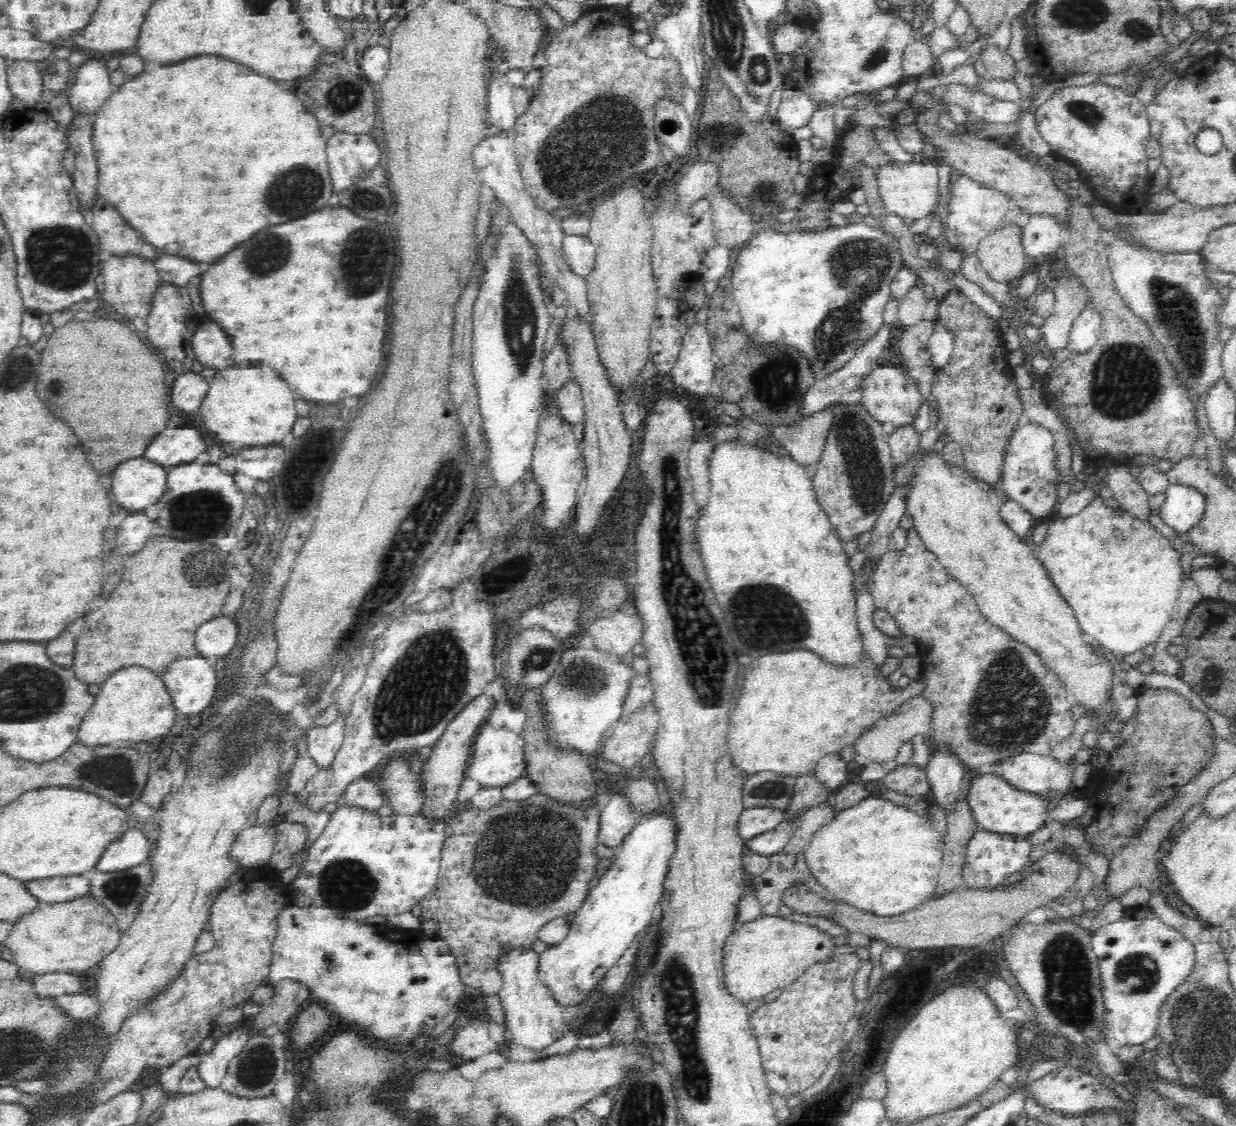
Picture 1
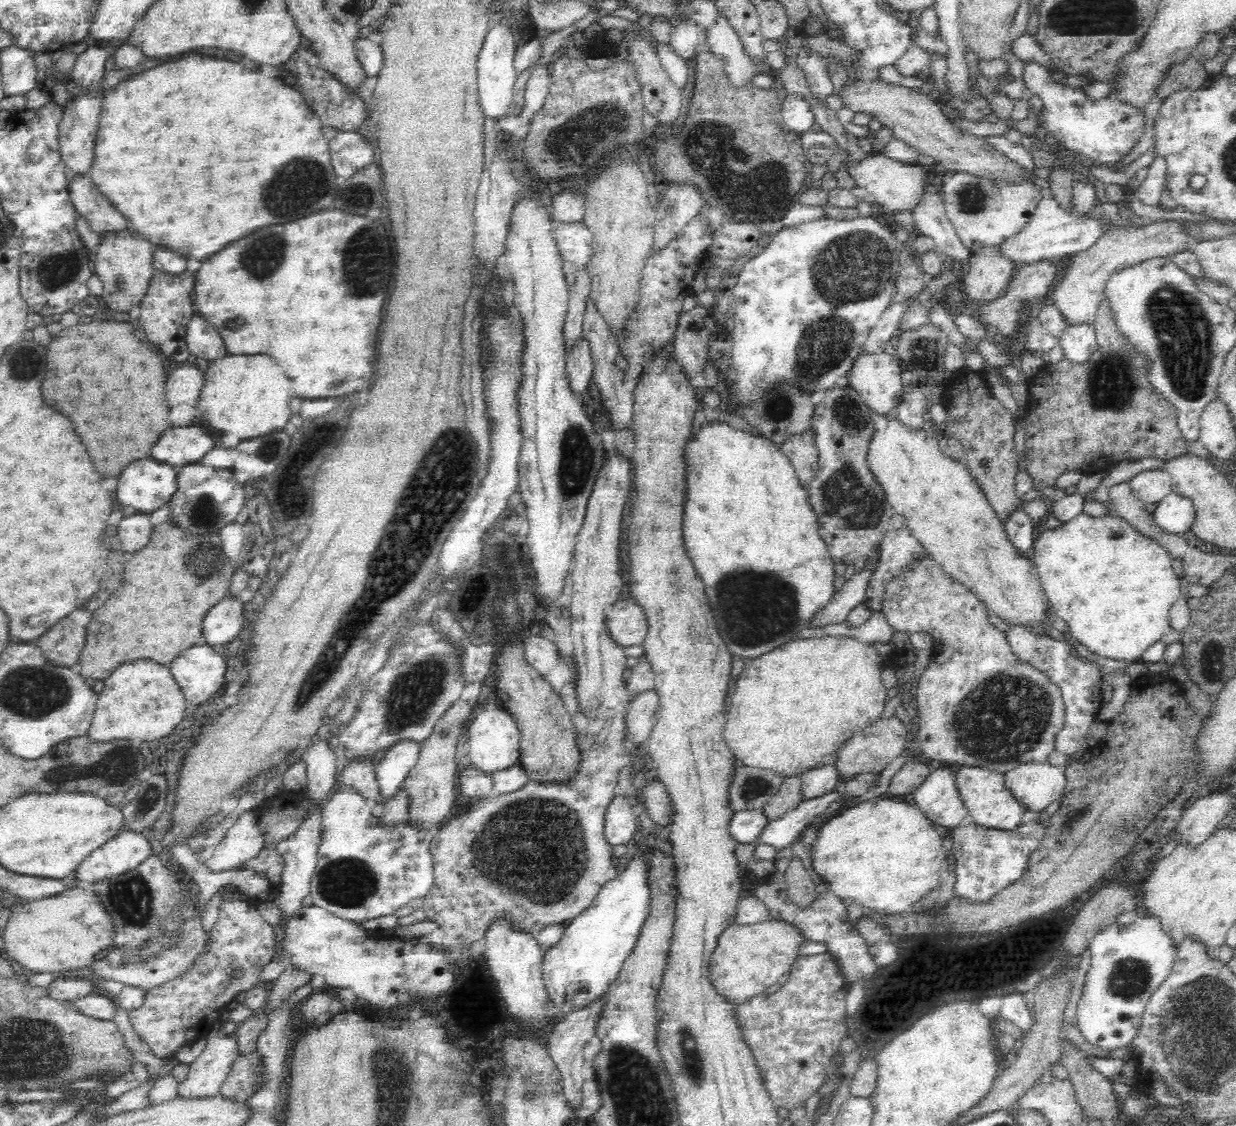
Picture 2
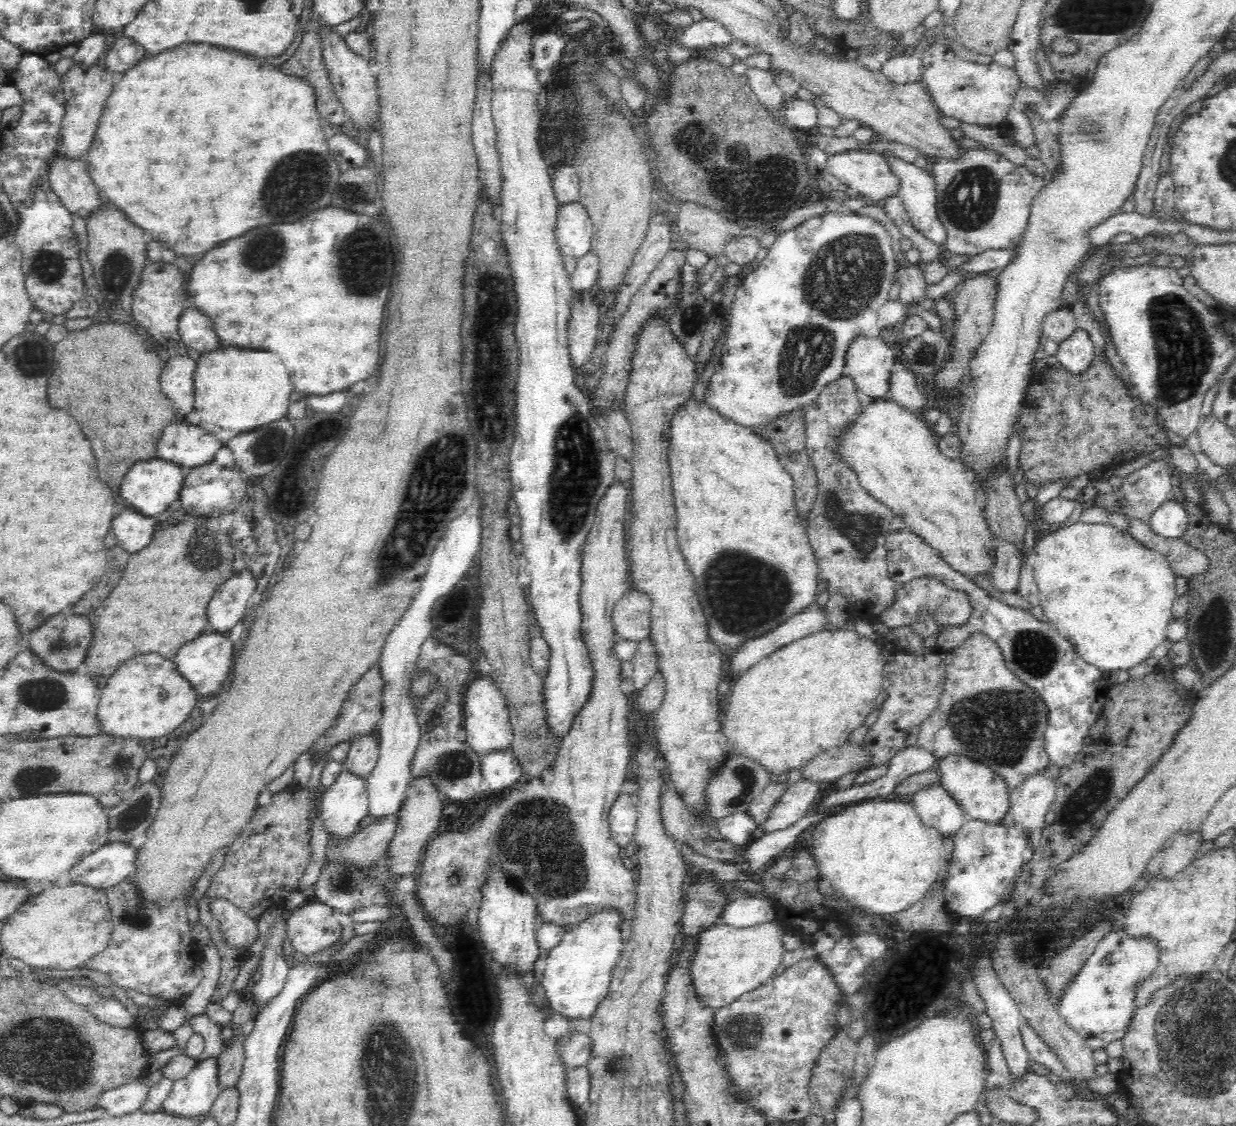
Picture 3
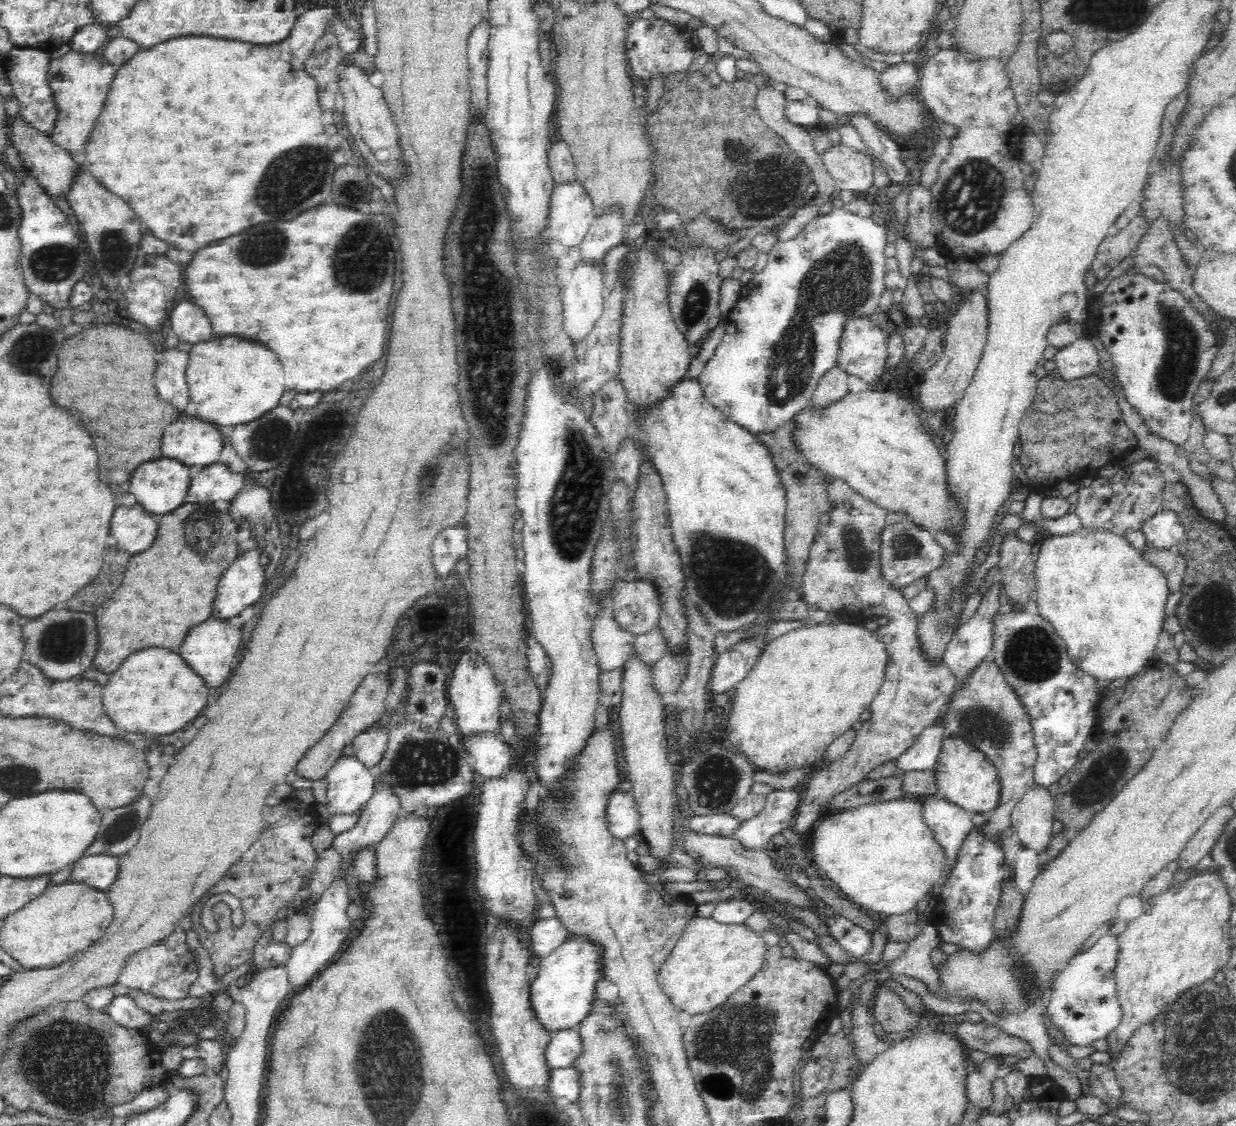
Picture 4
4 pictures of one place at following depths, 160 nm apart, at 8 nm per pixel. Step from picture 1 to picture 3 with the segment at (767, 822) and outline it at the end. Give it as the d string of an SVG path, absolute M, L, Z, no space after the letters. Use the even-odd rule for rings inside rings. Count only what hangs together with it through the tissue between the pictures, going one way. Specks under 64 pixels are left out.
M735 812L716 821L719 834L726 837L736 847L755 840L759 835L759 826L750 813Z

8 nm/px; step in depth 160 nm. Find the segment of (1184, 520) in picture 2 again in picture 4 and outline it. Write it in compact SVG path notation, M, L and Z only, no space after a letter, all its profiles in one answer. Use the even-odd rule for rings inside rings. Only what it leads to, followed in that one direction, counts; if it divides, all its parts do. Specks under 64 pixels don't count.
M1160 509L1152 518L1142 524L1145 542L1154 547L1170 549L1185 540L1186 529L1174 510Z

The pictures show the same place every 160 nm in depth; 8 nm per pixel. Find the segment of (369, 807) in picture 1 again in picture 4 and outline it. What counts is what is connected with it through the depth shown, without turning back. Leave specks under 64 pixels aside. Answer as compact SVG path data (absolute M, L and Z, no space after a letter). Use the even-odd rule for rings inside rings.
M376 725L367 732L354 738L351 742L352 755L367 769L374 771L378 762L384 758L388 740L388 732L384 728Z

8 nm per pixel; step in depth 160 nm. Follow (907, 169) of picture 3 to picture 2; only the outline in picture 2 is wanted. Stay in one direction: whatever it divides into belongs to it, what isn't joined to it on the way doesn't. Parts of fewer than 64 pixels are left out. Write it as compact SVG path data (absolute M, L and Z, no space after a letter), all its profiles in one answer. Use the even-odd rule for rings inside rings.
M927 190L924 201L913 211L912 217L921 235L934 239L937 252L944 258L956 260L966 270L969 268L973 252L961 242L956 229L945 216L940 194Z

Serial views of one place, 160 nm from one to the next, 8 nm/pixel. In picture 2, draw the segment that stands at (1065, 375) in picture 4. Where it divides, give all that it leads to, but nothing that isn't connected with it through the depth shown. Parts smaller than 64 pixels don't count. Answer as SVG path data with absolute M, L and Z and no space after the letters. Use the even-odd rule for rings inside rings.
M1078 324L1063 330L1059 338L1064 358L1072 363L1086 362L1097 345L1095 327L1093 324Z

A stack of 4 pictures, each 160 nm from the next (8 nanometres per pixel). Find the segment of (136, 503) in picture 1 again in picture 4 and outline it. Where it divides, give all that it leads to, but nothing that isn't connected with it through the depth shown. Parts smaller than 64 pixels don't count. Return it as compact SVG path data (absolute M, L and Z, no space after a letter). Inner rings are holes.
M164 458L164 460L158 460L158 462L140 464L134 470L134 474L130 476L130 488L128 490L148 514L159 518L184 504L190 479L188 466Z

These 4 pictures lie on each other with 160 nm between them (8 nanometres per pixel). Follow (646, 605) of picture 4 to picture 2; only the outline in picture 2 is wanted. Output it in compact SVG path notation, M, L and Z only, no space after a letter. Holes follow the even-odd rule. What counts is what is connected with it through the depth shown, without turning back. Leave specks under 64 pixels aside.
M625 598L605 608L605 627L616 647L624 650L642 644L647 633L644 611Z

